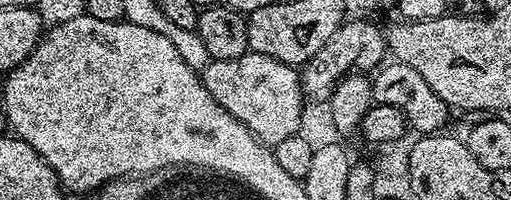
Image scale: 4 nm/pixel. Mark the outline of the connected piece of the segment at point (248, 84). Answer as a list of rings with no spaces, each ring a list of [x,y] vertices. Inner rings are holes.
[[[248,51],[237,59],[210,60],[201,73],[201,82],[207,91],[211,91],[215,103],[242,121],[262,145],[272,147],[302,132],[301,112],[305,109],[307,98],[301,74],[294,66]]]

